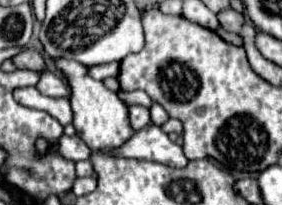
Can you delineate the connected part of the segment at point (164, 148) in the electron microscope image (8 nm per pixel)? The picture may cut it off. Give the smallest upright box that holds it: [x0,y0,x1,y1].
[117,125,189,169]

